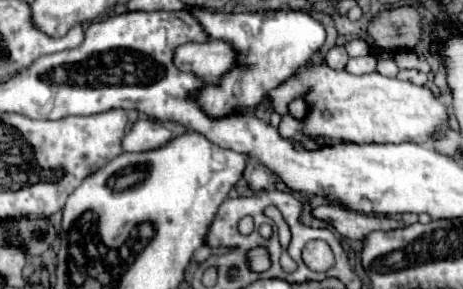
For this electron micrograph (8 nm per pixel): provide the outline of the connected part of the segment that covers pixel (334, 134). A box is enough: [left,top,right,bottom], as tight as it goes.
[267,65,447,143]

